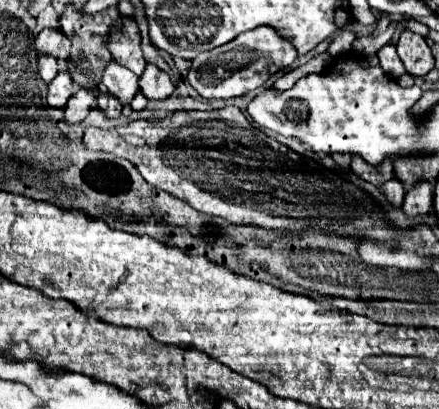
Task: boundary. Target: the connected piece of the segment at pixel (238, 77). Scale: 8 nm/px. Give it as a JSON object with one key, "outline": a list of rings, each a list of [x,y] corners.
{"outline":[[[263,25],[245,31],[237,39],[195,57],[191,61],[193,65],[189,69],[187,79],[195,87],[195,91],[205,99],[231,99],[261,87],[269,75],[289,67],[295,59],[297,59],[295,45],[289,39],[281,37],[277,29]]]}

